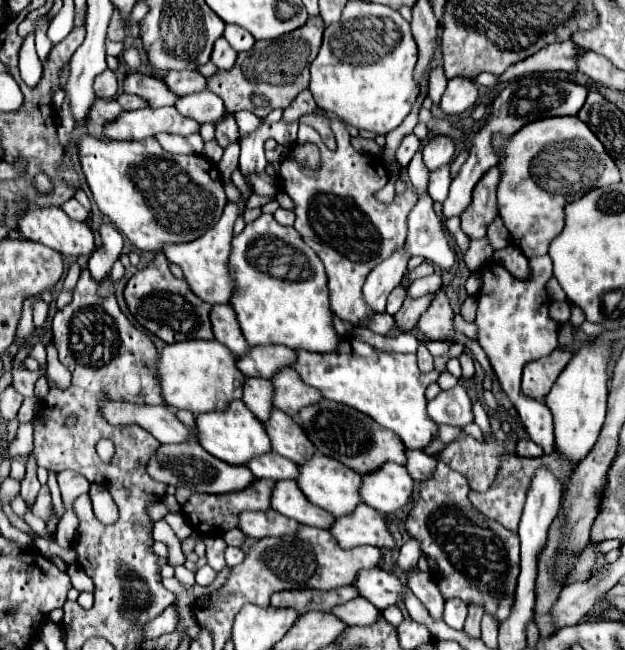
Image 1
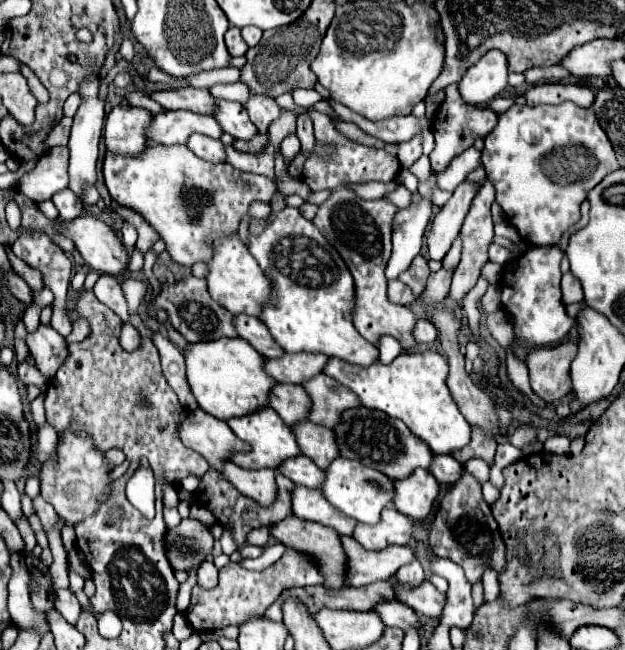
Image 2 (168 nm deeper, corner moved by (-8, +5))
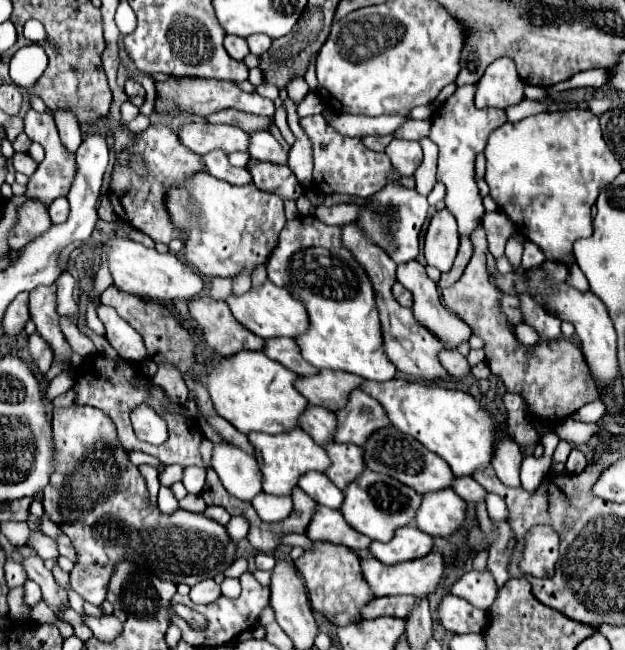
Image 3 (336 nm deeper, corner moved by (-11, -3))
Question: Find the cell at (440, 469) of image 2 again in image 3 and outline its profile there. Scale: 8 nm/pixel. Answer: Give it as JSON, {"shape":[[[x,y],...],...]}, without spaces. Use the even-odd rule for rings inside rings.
{"shape":[[[461,475],[461,477],[453,477],[453,485],[451,489],[461,497],[465,499],[467,503],[477,503],[481,499],[485,499],[487,491],[469,475]]]}

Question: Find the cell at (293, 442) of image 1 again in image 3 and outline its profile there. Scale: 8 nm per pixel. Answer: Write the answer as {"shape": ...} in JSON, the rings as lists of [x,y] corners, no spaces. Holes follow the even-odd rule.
{"shape":[[[327,443],[323,447],[331,459],[331,467],[327,469],[327,477],[343,489],[349,479],[355,479],[355,475],[363,473],[363,449],[359,445],[351,443]]]}

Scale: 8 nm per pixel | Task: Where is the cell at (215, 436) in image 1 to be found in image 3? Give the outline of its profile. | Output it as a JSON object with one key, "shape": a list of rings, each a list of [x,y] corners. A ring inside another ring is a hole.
{"shape":[[[295,427],[279,435],[267,433],[249,433],[249,443],[255,449],[259,469],[263,473],[263,491],[271,495],[291,495],[291,489],[297,485],[297,479],[307,471],[325,471],[329,467],[329,457],[321,445],[317,445],[303,429]]]}

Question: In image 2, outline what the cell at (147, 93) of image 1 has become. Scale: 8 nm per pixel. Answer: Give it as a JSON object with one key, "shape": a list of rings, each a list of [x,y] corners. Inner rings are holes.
{"shape":[[[186,87],[178,91],[158,91],[152,95],[152,99],[166,109],[186,109],[202,115],[216,113],[216,99],[208,93],[208,89]]]}

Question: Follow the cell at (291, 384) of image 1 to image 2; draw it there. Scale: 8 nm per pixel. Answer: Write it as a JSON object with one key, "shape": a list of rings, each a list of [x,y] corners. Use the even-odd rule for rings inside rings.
{"shape":[[[320,373],[314,379],[304,383],[306,393],[312,397],[314,405],[310,411],[310,421],[324,425],[328,429],[336,427],[340,423],[340,415],[348,407],[362,407],[356,393],[352,393],[342,383],[336,383],[336,379]],[[338,385],[338,389],[336,389]]]}

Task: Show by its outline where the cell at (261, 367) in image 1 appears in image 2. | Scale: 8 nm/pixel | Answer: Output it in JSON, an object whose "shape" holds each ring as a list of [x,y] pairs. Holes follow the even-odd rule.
{"shape":[[[286,353],[284,357],[268,359],[266,365],[264,365],[264,369],[278,383],[302,385],[308,379],[312,379],[314,375],[322,373],[324,367],[326,367],[326,363],[328,363],[328,357],[320,355],[320,353],[298,353],[298,355]]]}

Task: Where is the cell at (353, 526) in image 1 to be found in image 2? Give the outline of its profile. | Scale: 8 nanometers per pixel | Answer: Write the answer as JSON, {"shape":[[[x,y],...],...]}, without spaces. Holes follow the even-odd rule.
{"shape":[[[386,507],[382,511],[380,523],[376,525],[358,523],[354,531],[354,539],[372,551],[380,551],[390,545],[408,545],[410,537],[412,537],[412,521],[394,507]]]}

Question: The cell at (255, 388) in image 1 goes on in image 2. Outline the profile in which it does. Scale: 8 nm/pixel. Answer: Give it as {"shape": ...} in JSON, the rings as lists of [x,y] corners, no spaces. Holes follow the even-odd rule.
{"shape":[[[278,383],[272,389],[270,395],[270,407],[288,423],[288,425],[298,425],[302,421],[308,421],[312,401],[302,385],[286,385]]]}

